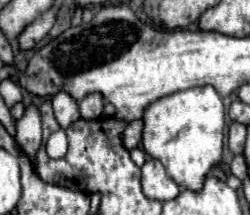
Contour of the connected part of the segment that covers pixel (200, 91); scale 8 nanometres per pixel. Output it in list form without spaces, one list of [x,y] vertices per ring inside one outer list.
[[[192,87],[160,97],[142,113],[142,147],[166,167],[166,173],[182,187],[198,191],[210,169],[222,159],[226,109],[214,87]]]

